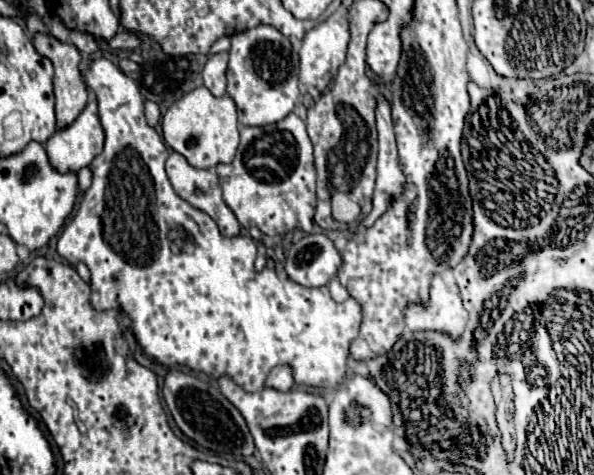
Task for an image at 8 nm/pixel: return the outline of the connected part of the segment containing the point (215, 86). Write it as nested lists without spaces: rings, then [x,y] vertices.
[[[227,52],[213,54],[203,68],[203,82],[213,96],[225,96],[227,88]]]

